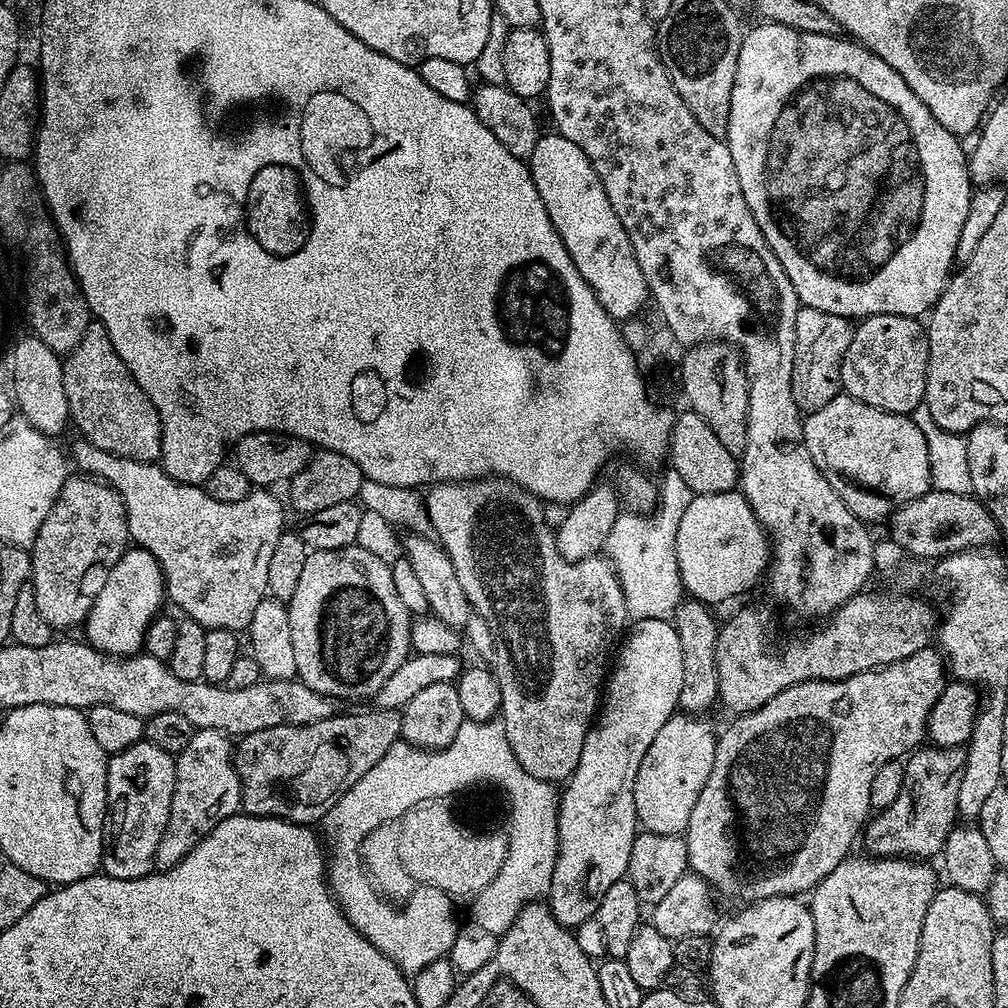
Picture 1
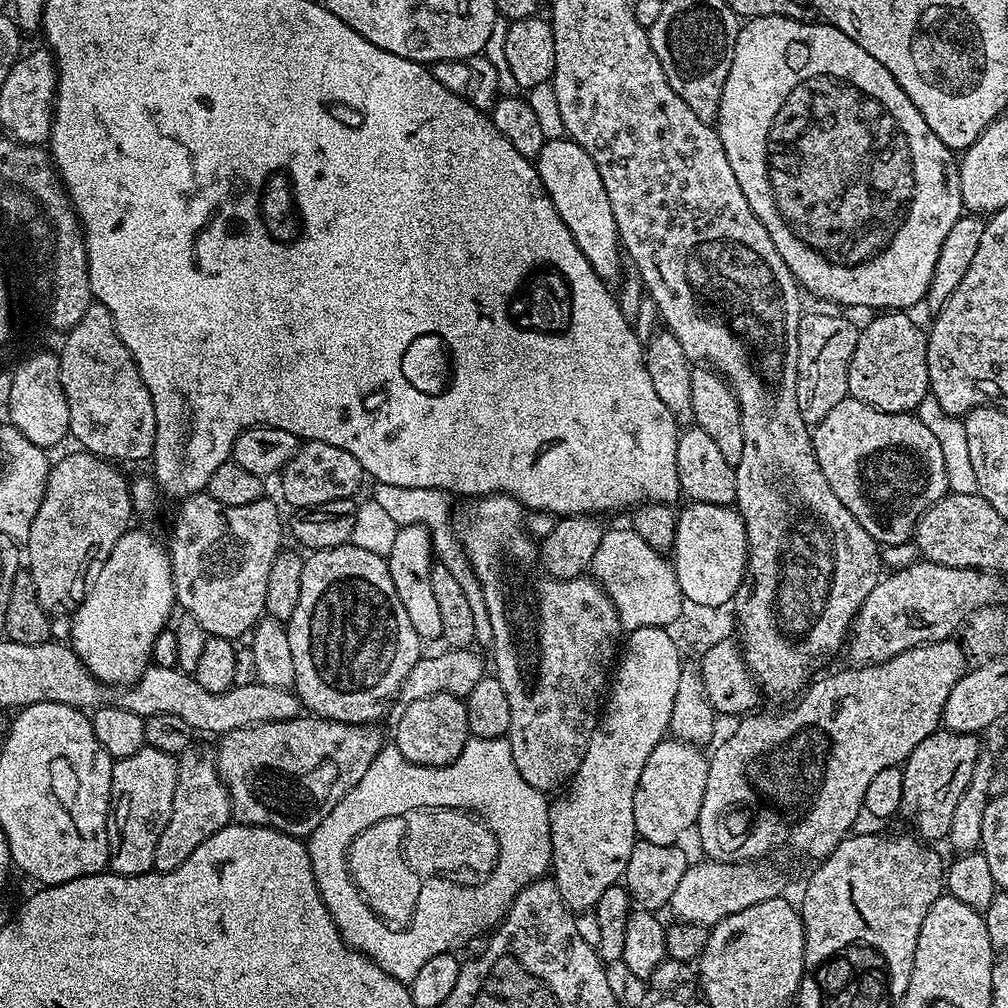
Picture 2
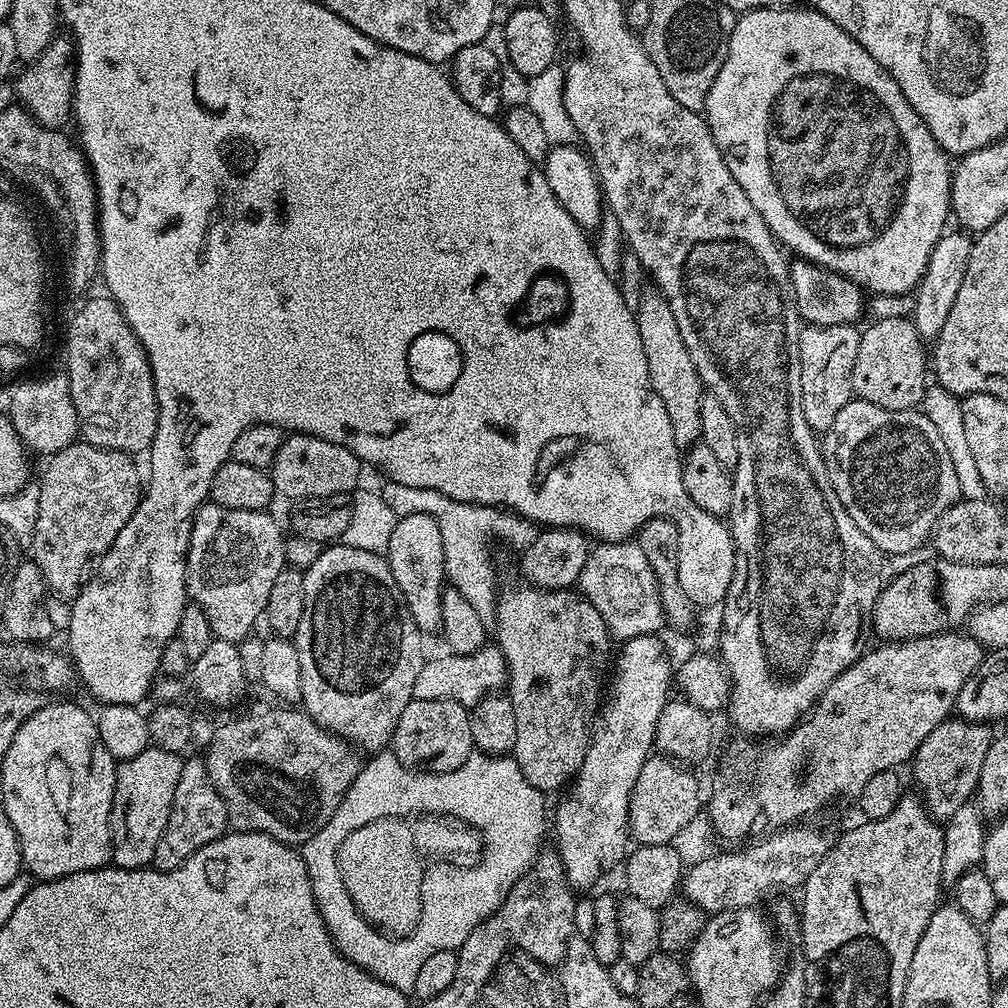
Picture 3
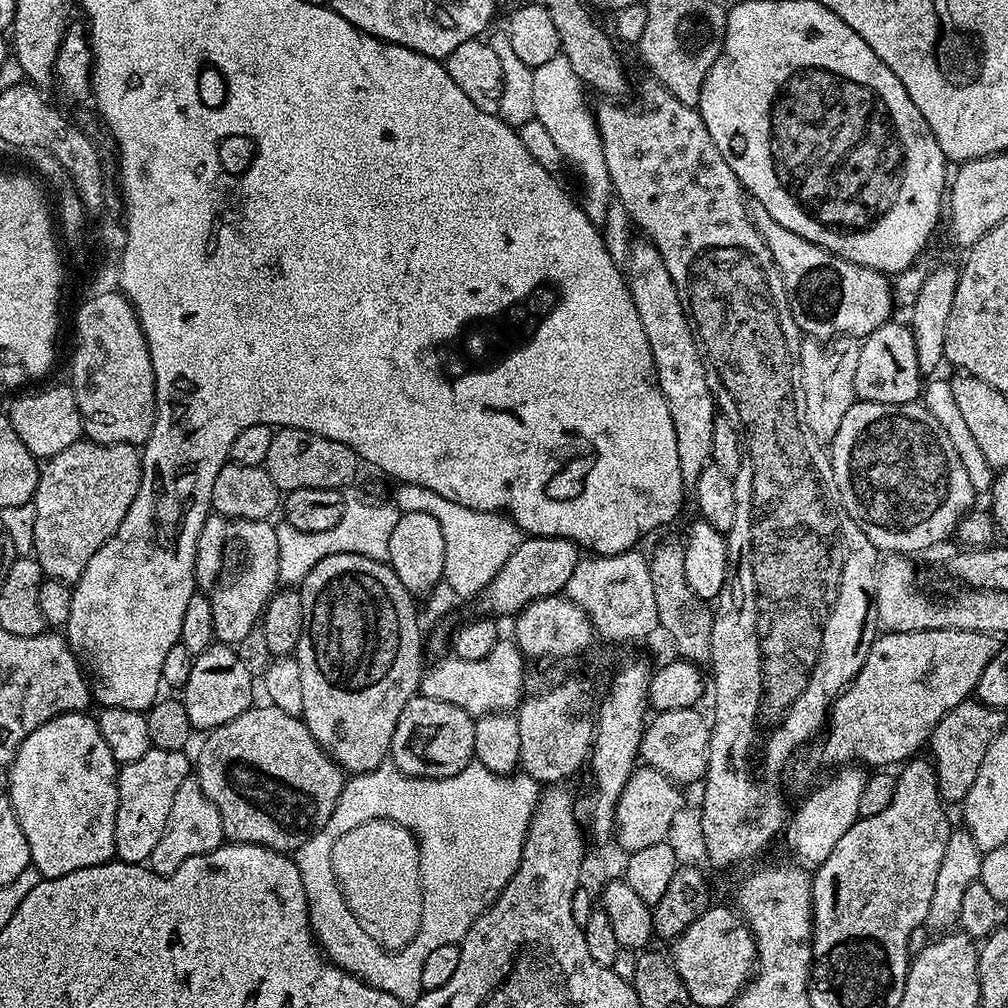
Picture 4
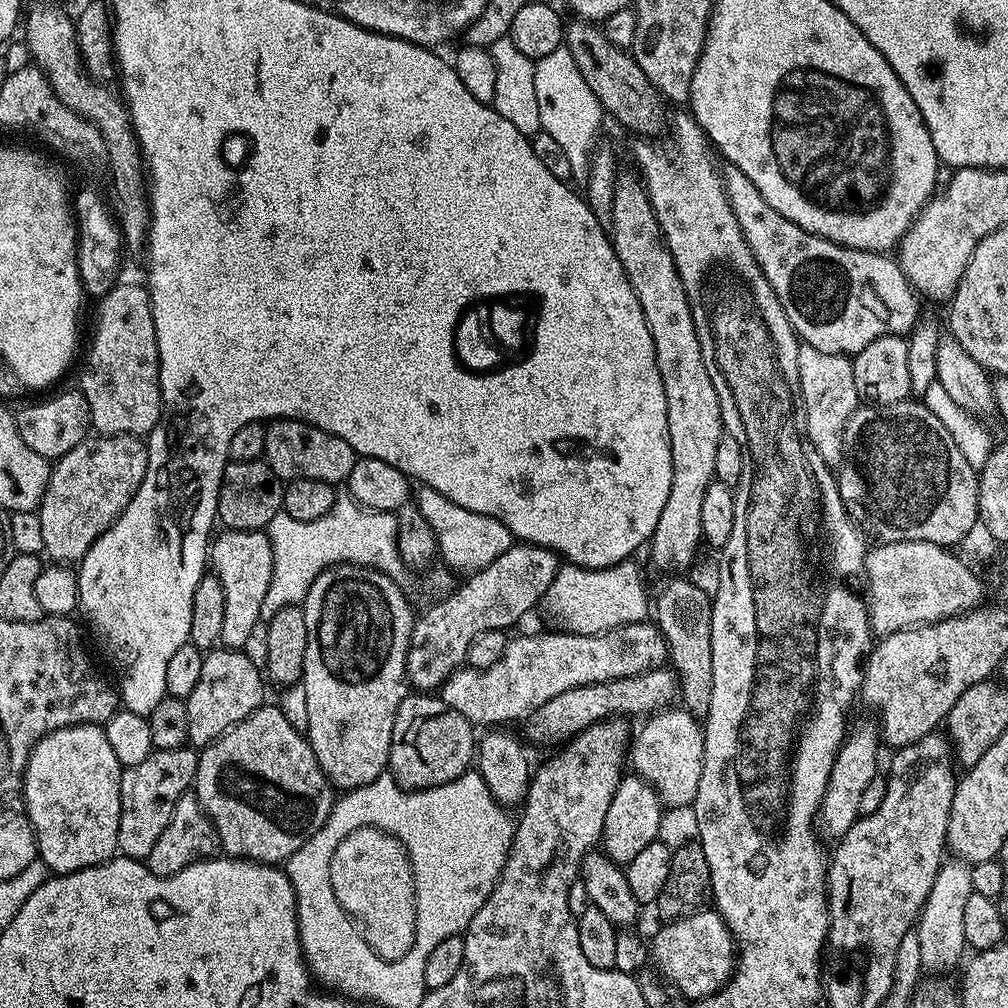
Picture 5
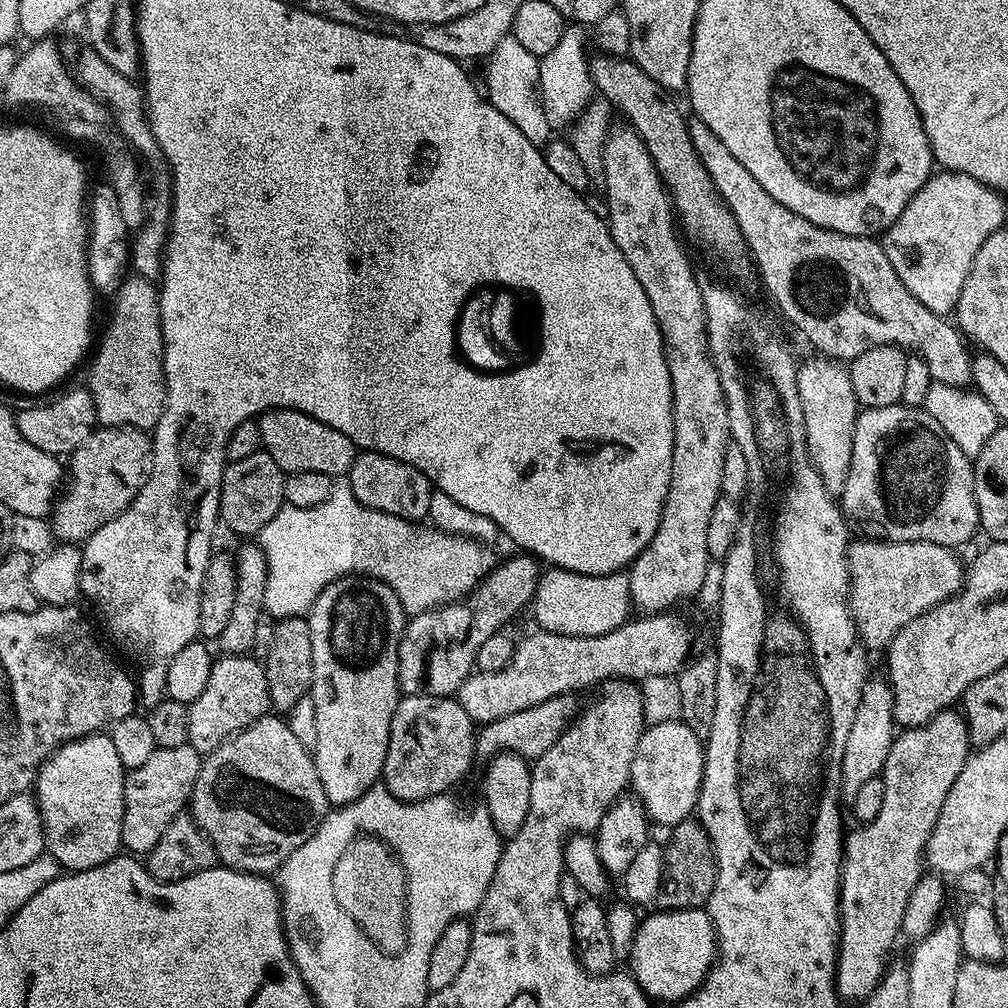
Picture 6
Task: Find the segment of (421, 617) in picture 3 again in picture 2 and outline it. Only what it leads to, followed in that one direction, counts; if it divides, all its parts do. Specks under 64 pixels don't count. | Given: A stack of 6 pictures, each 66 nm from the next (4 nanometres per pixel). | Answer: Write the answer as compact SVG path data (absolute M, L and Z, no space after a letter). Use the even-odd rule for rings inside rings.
M419 526L401 527L394 538L394 550L390 550L386 559L394 590L398 590L398 598L402 606L406 606L406 614L410 614L410 622L421 641L439 641L442 637L442 617L438 611L438 602L434 599L434 590L430 590L434 553L428 533Z

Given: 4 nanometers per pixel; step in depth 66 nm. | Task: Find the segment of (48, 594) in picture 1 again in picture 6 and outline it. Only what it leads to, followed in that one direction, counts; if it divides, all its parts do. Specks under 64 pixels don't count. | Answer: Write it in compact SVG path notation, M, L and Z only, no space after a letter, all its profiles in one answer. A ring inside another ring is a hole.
M100 426L91 432L86 438L86 442L82 442L82 446L78 446L72 451L71 460L70 479L50 513L50 523L52 535L57 541L79 545L87 540L92 533L102 526L106 526L106 522L110 522L132 505L133 498L146 482L149 472L152 471L152 437L142 428L127 428L126 426L105 428Z

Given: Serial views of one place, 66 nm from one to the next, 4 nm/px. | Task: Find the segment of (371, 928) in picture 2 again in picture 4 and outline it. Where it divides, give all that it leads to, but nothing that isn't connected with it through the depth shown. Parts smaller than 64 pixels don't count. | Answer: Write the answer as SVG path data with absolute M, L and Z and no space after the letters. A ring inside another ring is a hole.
M391 762L380 764L369 772L349 775L344 781L338 806L334 806L334 814L330 814L326 826L318 829L294 853L298 874L302 874L302 886L306 890L308 921L316 943L320 945L324 955L343 972L357 976L378 990L386 990L386 994L392 994L406 1006L412 1005L424 991L422 966L426 966L426 958L430 958L430 953L438 950L438 946L459 945L472 923L500 897L500 891L508 885L510 878L514 878L541 791L538 781L522 770L503 776L494 774L486 770L486 766L475 762L467 764L463 770L450 778L408 776ZM371 820L391 820L409 830L428 828L428 852L426 848L426 855L422 860L426 869L422 885L428 937L425 940L414 939L400 951L388 951L366 934L347 905L346 898L335 880L335 874L332 873L331 855L334 842L353 828Z

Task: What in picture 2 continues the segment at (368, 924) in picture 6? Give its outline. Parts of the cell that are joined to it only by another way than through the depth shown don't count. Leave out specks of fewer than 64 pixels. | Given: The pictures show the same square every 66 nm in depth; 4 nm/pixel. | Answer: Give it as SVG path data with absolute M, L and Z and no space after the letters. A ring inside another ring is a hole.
M391 816L370 825L352 840L348 848L348 871L367 904L378 913L381 920L393 926L411 923L421 893L422 878L410 870L404 856L405 820Z

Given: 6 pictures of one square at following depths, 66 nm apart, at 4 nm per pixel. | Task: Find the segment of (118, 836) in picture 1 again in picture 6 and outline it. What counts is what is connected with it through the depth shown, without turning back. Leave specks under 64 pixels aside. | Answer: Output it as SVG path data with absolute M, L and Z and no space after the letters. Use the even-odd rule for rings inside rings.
M188 745L156 748L142 766L131 769L124 777L124 813L122 814L121 845L129 853L146 854L154 850L166 826L174 822L179 812L185 811L192 799L192 791L200 773L201 753Z

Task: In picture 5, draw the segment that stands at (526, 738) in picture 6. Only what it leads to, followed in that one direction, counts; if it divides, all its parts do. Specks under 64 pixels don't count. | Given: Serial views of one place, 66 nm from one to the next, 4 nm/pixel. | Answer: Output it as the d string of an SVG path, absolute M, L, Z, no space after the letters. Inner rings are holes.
M671 667L651 668L642 676L631 676L621 680L610 682L598 682L590 686L574 686L574 690L562 690L558 698L550 698L542 706L528 713L527 739L536 744L550 744L554 740L567 742L577 736L582 730L586 730L592 724L598 724L601 720L621 714L626 718L632 716L647 717L661 710L667 709L672 699L678 696L677 675Z

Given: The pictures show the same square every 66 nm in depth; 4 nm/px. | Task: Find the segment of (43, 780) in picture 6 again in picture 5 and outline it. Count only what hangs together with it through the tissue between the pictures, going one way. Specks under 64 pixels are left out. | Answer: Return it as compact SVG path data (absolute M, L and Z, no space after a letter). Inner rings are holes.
M75 724L69 728L54 730L49 736L44 736L34 746L34 750L28 759L28 765L24 771L24 783L22 785L22 807L28 813L28 821L32 823L32 829L36 835L36 851L39 860L46 865L49 873L57 876L65 876L71 872L77 872L83 868L93 868L96 864L104 864L117 855L118 849L118 818L120 817L120 773L122 766L118 758L114 758L114 749L110 742L106 742L106 734L103 727L98 724Z

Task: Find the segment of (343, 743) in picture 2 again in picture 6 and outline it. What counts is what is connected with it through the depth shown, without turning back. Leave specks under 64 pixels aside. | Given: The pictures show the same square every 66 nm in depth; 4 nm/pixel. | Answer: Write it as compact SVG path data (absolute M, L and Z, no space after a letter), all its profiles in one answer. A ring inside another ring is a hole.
M265 714L203 757L192 791L190 811L192 819L214 846L216 859L223 867L233 868L235 872L272 874L284 865L294 850L298 850L298 846L302 846L302 842L306 842L306 838L310 838L310 834L314 834L317 824L328 815L330 805L309 745L294 738L287 719Z

